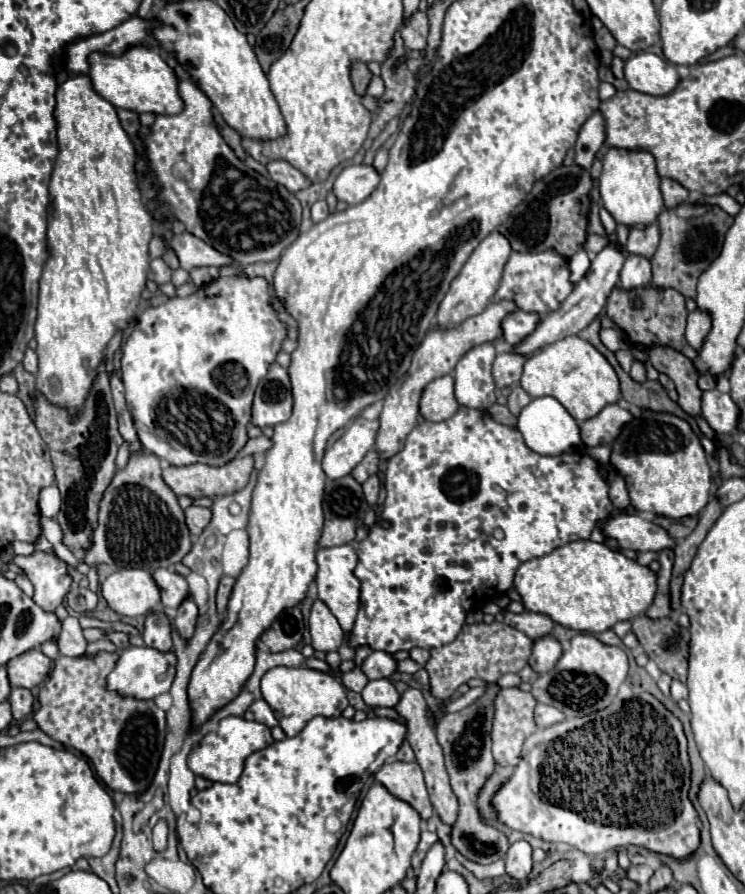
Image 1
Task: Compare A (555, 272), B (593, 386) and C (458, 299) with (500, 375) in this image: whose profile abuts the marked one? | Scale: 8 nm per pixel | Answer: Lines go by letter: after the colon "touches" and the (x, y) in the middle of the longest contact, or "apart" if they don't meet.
A: apart
B: touches (522, 370)
C: apart

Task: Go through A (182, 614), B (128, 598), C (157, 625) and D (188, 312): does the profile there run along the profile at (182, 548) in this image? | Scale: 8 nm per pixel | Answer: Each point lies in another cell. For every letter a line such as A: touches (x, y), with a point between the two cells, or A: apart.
A: apart
B: touches (133, 568)
C: apart
D: touches (152, 453)

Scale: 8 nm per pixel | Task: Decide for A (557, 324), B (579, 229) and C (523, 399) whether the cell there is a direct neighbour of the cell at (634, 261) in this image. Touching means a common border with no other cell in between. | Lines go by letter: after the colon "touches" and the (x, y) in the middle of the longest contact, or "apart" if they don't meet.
A: touches (622, 268)
B: apart
C: apart

